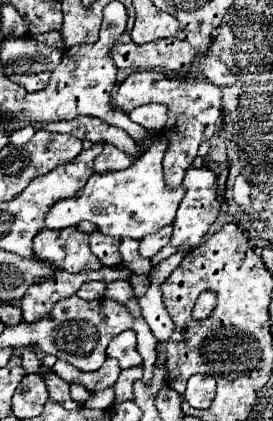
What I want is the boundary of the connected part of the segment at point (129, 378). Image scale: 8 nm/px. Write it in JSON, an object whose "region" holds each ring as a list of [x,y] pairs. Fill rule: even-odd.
{"region":[[[135,366],[129,370],[123,370],[119,380],[115,382],[113,390],[115,390],[115,404],[123,402],[123,400],[133,400],[133,382],[143,378],[143,366]]]}

